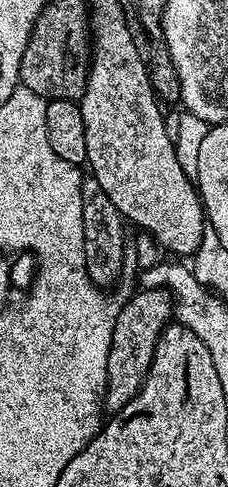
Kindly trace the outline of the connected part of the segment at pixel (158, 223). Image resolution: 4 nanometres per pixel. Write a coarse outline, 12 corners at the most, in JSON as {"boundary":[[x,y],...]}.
{"boundary":[[159,100],[82,106],[129,224],[190,257],[208,229]]}

